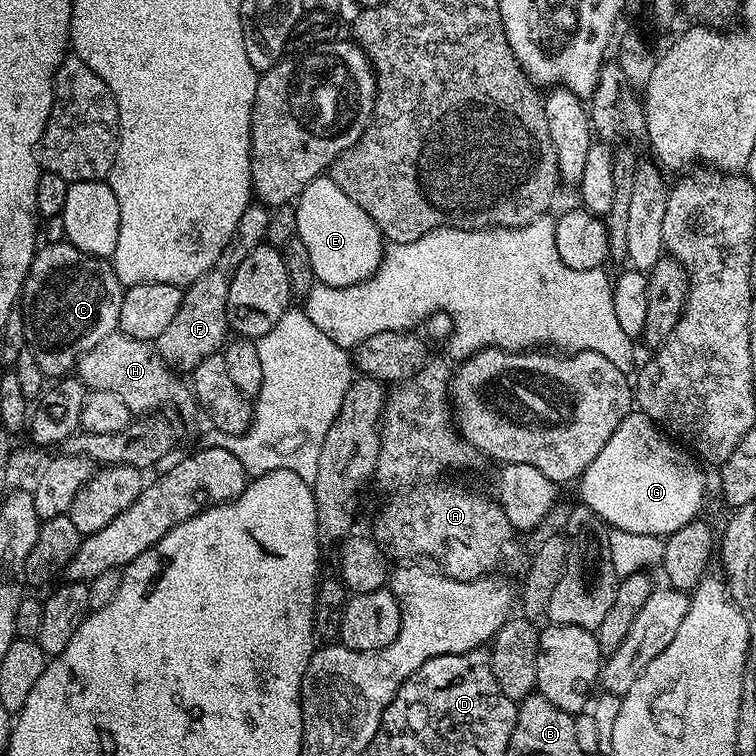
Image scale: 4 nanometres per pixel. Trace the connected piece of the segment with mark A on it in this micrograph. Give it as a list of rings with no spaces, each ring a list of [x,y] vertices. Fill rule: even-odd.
[[[429,359],[417,376],[395,385],[387,393],[375,479],[380,480],[381,486],[388,492],[408,492],[412,488],[412,496],[390,497],[384,509],[377,514],[370,532],[385,556],[393,561],[412,562],[417,558],[437,560],[432,562],[438,565],[444,575],[455,580],[476,580],[489,575],[493,571],[492,567],[503,558],[504,547],[511,542],[514,529],[495,498],[487,500],[464,488],[443,488],[436,481],[443,472],[451,468],[468,468],[478,459],[476,449],[464,441],[464,437],[454,427],[454,416],[450,411],[450,385],[454,372],[451,367],[448,369],[449,361],[444,360]]]

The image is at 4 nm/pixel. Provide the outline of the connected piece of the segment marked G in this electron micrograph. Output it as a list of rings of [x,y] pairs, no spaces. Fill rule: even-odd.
[[[639,410],[628,413],[618,424],[601,453],[579,477],[576,487],[583,507],[594,510],[611,529],[627,533],[650,534],[664,538],[699,517],[706,494],[703,465],[677,441],[659,428],[648,415]]]

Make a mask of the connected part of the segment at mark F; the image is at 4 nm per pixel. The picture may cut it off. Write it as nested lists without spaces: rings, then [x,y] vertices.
[[[259,202],[249,204],[238,222],[232,241],[222,250],[215,266],[206,270],[202,278],[187,285],[182,306],[178,306],[178,314],[174,314],[174,322],[170,322],[170,326],[166,326],[166,330],[162,330],[162,334],[154,341],[160,357],[173,369],[184,374],[191,373],[198,362],[202,362],[202,358],[215,356],[225,347],[226,337],[230,332],[226,318],[226,298],[230,294],[230,282],[234,279],[234,270],[238,270],[238,262],[242,262],[242,258],[246,258],[246,254],[250,254],[250,250],[254,250],[254,246],[265,239],[269,213],[269,209]]]

